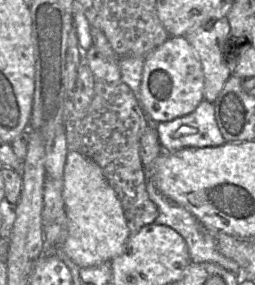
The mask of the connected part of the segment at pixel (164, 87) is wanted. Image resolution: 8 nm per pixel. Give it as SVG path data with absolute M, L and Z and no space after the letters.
M170 36L145 57L139 102L152 122L171 121L193 112L204 100L203 89L202 66L186 37Z

